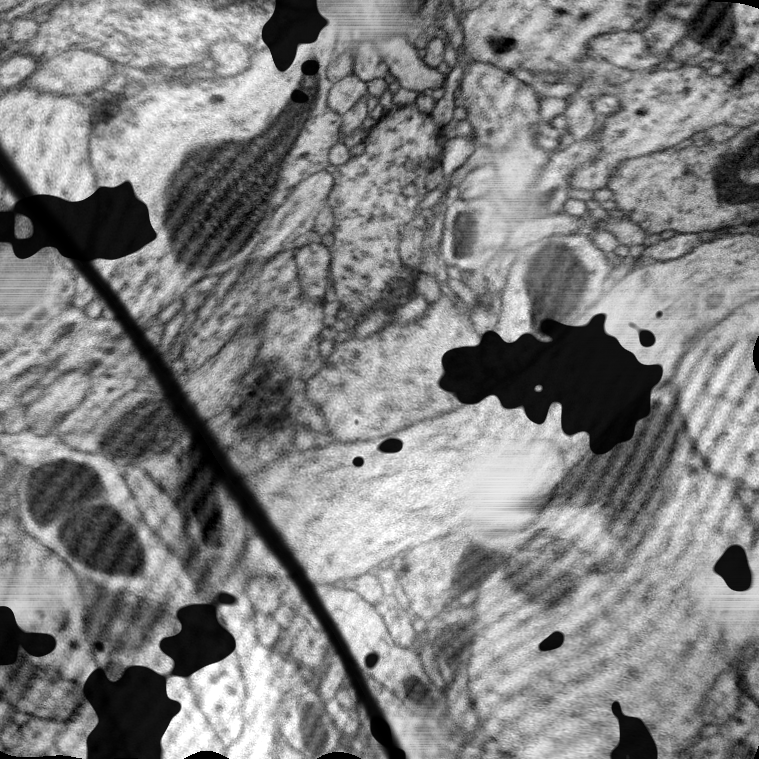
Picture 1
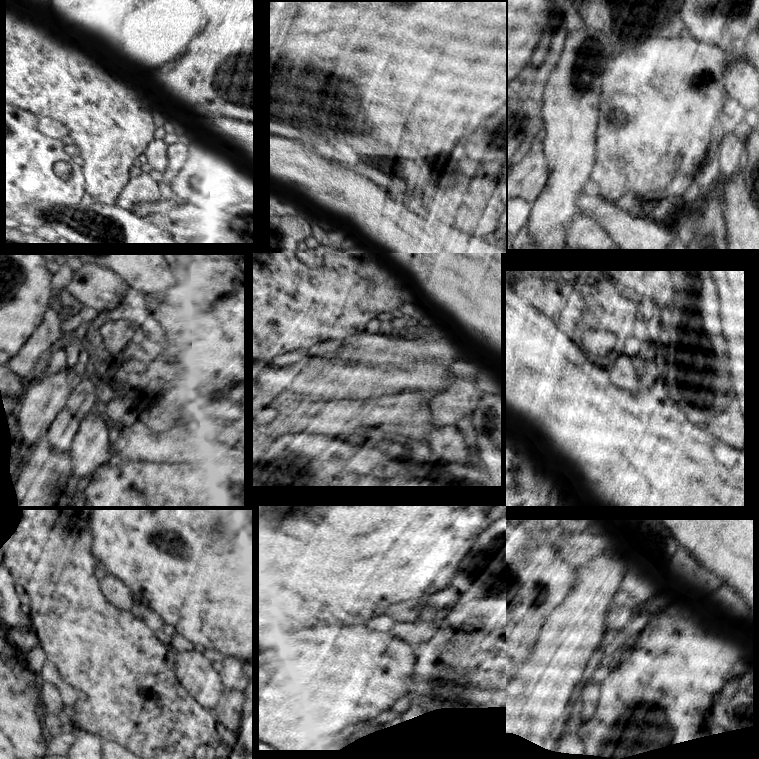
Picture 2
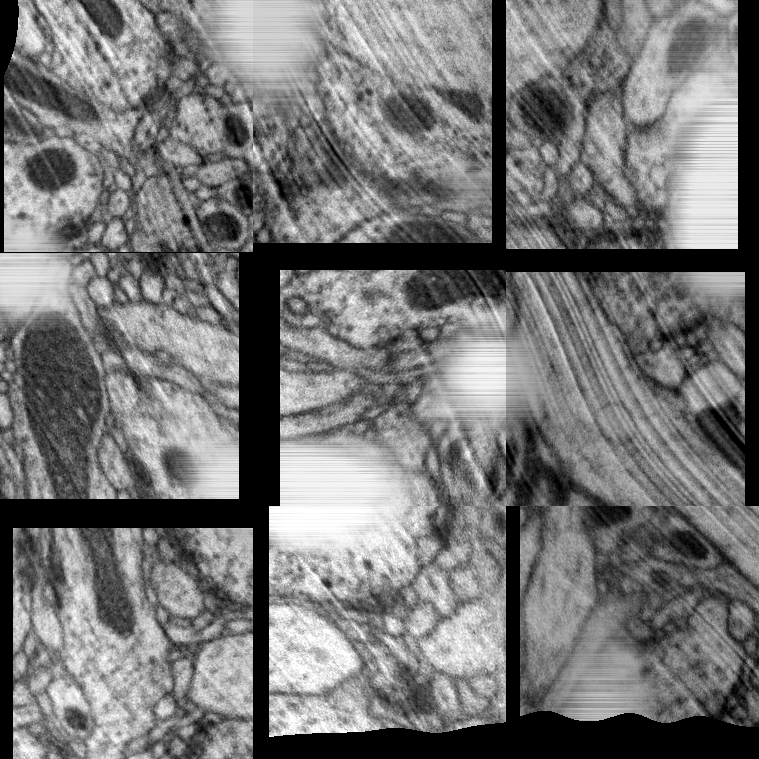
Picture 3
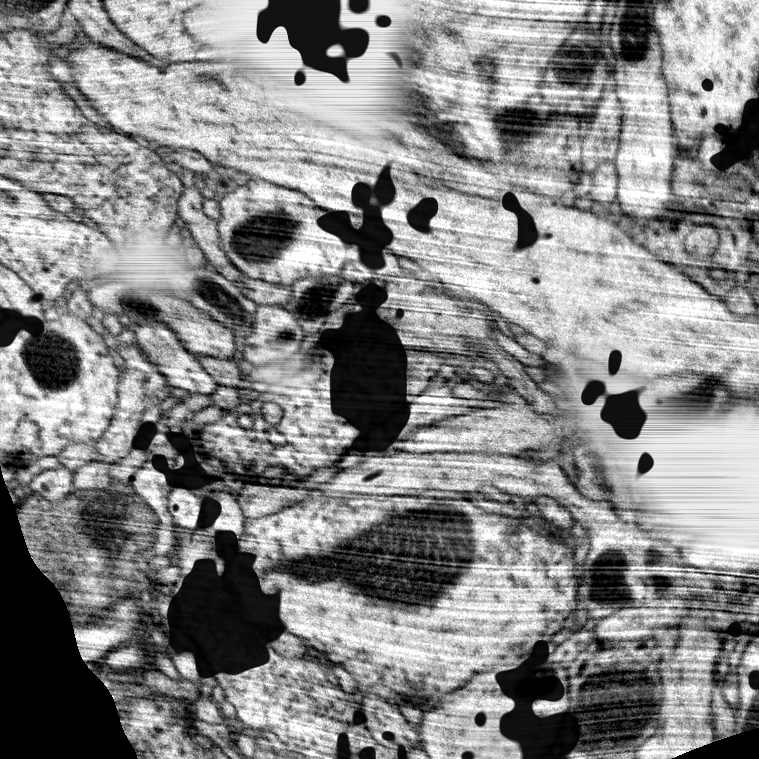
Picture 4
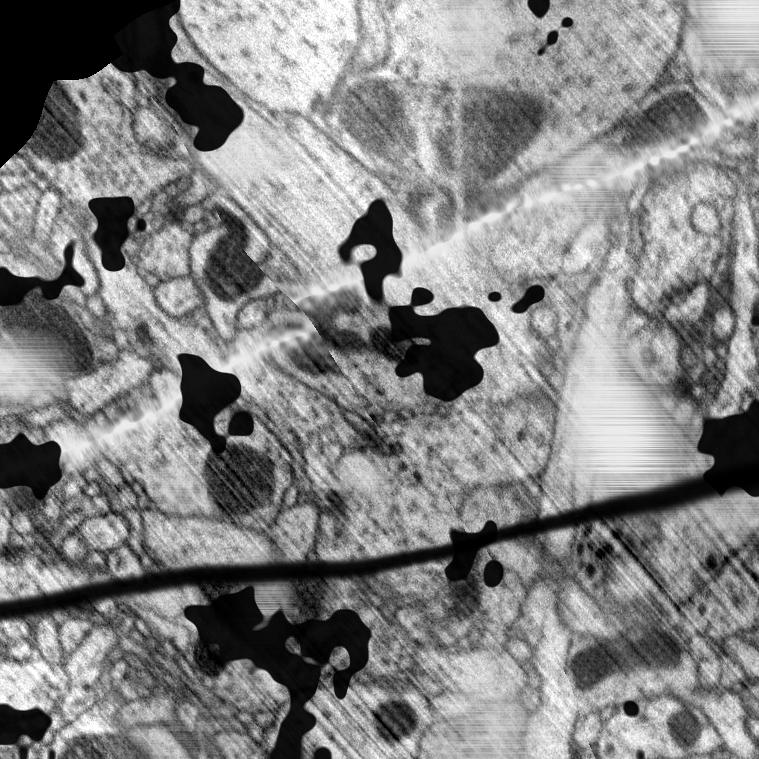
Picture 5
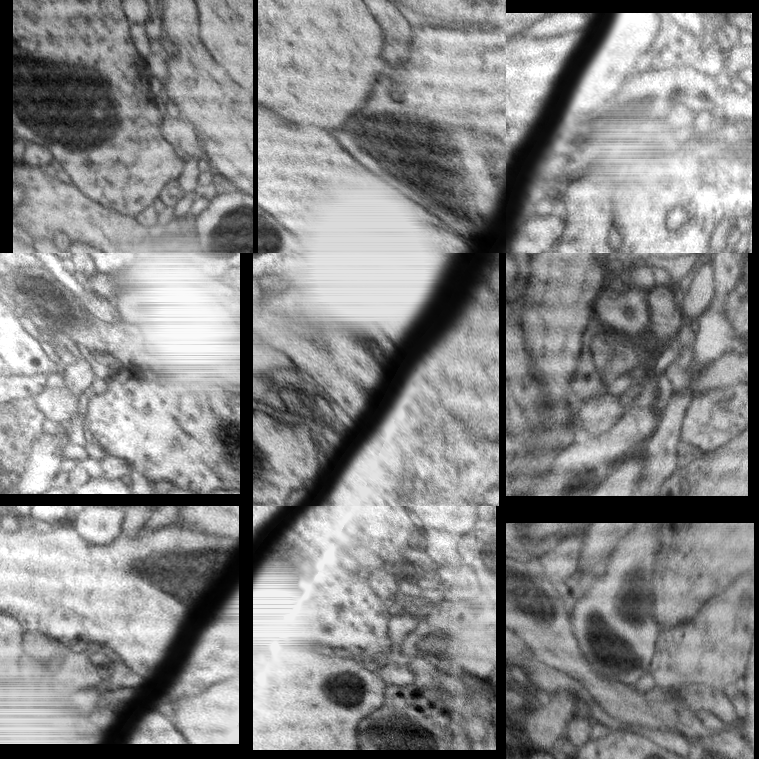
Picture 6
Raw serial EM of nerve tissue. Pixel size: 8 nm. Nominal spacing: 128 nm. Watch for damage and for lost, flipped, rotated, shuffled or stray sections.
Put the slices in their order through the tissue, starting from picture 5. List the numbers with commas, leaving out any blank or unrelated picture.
5, 6, 1, 4, 2, 3

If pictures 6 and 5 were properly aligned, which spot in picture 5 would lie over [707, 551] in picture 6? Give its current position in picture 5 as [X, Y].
[724, 503]

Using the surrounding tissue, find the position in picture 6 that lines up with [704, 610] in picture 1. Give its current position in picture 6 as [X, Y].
[501, 55]

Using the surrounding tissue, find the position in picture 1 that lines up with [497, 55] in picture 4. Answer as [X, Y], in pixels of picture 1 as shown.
[536, 589]

